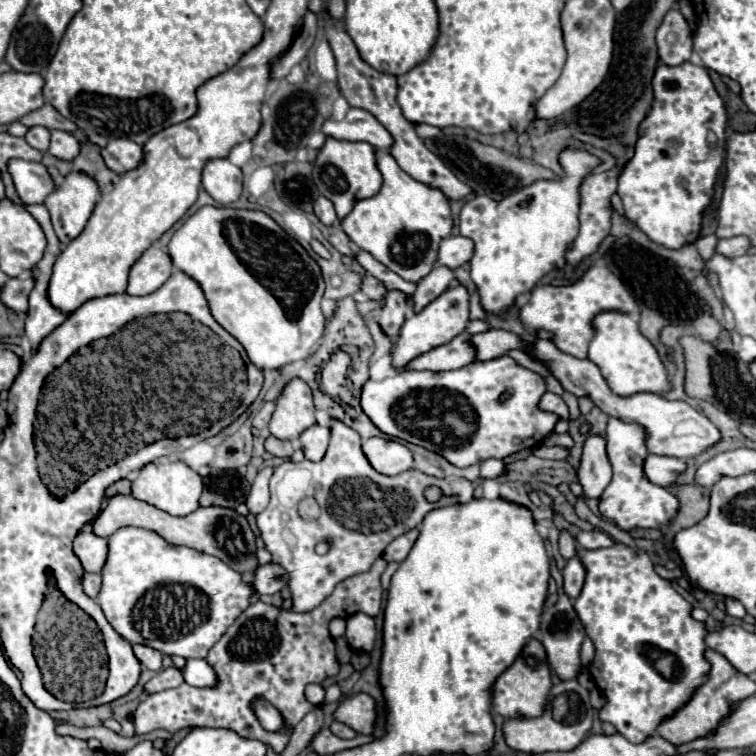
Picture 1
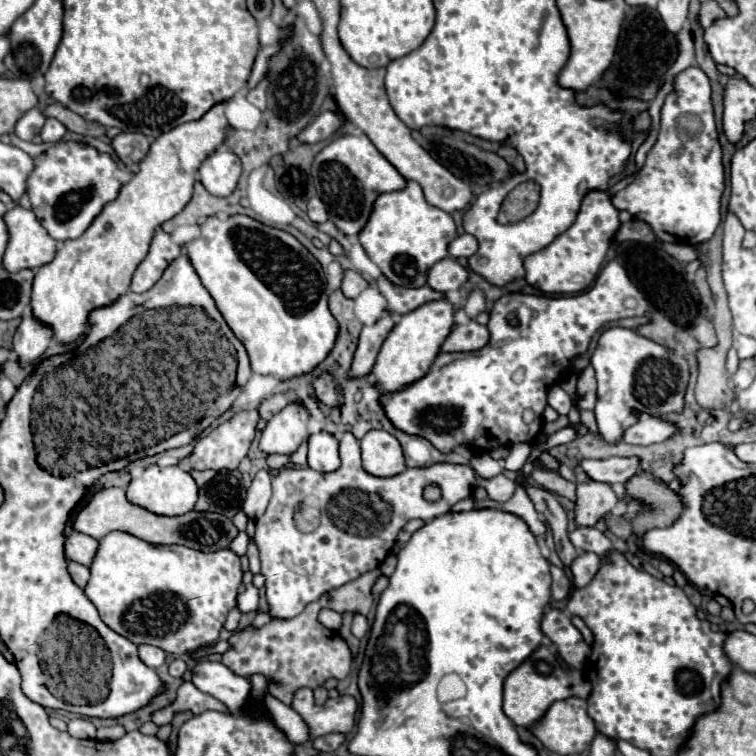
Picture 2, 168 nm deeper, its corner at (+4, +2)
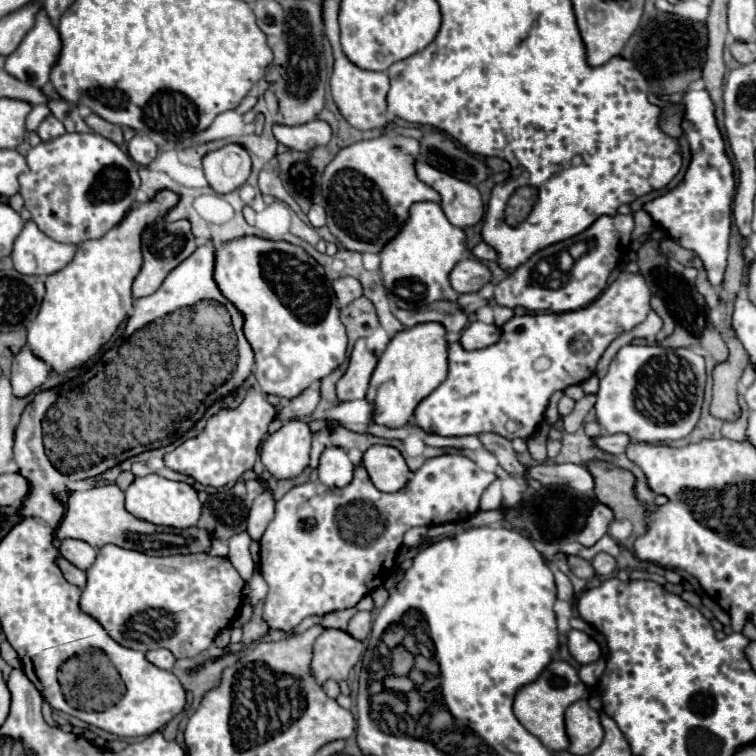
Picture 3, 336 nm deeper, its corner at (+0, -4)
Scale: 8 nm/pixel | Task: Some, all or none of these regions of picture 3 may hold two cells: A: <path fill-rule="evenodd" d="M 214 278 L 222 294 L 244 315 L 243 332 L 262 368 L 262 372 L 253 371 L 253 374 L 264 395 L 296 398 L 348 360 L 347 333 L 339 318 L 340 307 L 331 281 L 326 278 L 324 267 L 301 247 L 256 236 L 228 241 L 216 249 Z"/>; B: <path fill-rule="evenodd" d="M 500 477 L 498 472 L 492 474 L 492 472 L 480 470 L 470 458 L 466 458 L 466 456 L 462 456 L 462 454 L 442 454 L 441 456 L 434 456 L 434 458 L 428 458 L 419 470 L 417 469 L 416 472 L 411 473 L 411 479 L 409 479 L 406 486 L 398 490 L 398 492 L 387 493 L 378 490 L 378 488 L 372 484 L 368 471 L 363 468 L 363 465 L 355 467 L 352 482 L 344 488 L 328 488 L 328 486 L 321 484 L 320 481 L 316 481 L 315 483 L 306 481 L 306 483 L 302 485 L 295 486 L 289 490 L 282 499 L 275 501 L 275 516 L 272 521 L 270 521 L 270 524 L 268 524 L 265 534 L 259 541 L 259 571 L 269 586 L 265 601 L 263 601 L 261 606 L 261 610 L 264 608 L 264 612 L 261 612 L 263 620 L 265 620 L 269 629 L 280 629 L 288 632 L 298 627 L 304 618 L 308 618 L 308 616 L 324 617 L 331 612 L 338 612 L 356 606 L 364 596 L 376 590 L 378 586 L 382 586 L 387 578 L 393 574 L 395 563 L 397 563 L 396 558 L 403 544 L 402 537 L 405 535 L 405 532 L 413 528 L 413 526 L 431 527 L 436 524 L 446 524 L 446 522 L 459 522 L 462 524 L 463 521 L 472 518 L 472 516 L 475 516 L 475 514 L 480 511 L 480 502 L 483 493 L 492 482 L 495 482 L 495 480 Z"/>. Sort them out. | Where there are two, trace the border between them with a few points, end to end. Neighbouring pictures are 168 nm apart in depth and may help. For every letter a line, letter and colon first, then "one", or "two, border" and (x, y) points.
A: one
B: one

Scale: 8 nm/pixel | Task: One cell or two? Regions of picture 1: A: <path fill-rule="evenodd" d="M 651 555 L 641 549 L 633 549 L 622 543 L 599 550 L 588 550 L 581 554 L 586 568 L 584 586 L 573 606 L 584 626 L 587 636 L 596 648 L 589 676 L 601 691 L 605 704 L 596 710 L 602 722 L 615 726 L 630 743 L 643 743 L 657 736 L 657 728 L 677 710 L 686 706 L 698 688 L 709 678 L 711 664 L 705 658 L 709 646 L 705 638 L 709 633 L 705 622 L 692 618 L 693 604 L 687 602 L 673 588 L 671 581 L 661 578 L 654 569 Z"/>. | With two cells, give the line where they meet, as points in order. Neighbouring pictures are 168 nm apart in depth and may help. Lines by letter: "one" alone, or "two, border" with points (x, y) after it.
A: one

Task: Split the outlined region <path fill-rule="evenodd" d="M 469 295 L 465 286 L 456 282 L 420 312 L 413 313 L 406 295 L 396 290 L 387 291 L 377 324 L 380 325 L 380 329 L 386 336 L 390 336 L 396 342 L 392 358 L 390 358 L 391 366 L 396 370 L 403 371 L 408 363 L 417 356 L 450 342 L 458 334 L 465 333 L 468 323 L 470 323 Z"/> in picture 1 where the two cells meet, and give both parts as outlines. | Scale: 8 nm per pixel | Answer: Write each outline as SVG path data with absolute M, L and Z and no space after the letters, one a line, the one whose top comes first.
M458 282L450 286L442 295L435 298L420 312L410 312L402 324L399 336L395 339L396 347L392 352L391 366L403 371L414 358L425 354L432 348L442 346L456 338L458 334L465 333L469 319L469 292L465 286Z
M396 290L387 291L377 324L386 336L395 340L410 312L410 301L406 295Z

